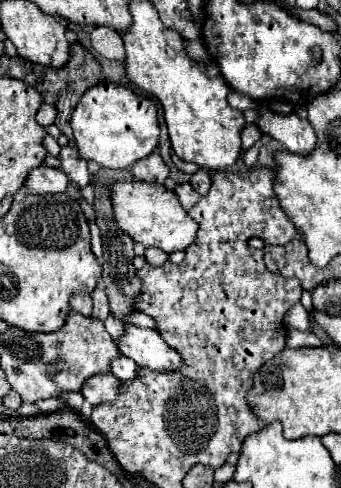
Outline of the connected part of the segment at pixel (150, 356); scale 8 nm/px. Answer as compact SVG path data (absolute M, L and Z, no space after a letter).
M124 328L124 336L118 340L118 348L124 356L132 358L138 366L156 372L174 372L182 368L184 360L178 350L170 348L158 330L150 328Z

